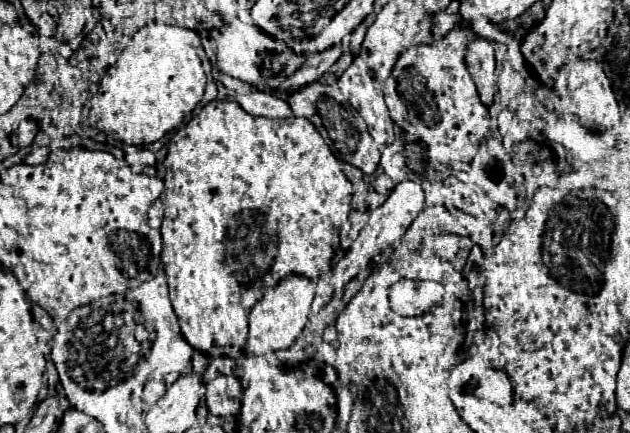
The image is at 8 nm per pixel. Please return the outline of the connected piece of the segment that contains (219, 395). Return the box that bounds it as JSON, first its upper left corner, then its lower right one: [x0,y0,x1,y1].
[204,375,242,417]

